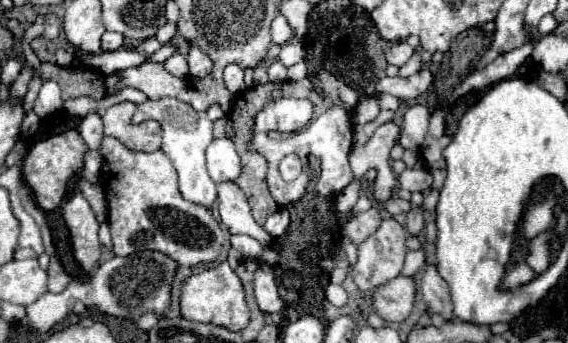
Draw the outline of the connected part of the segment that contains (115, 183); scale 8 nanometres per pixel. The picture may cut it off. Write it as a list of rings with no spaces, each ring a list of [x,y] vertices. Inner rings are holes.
[[[105,136],[101,144],[103,152],[103,190],[109,202],[109,228],[113,238],[113,252],[117,256],[129,256],[141,250],[163,252],[181,266],[197,266],[213,262],[221,256],[225,236],[205,206],[185,200],[177,188],[177,172],[171,160],[161,152],[133,152],[119,140]]]

